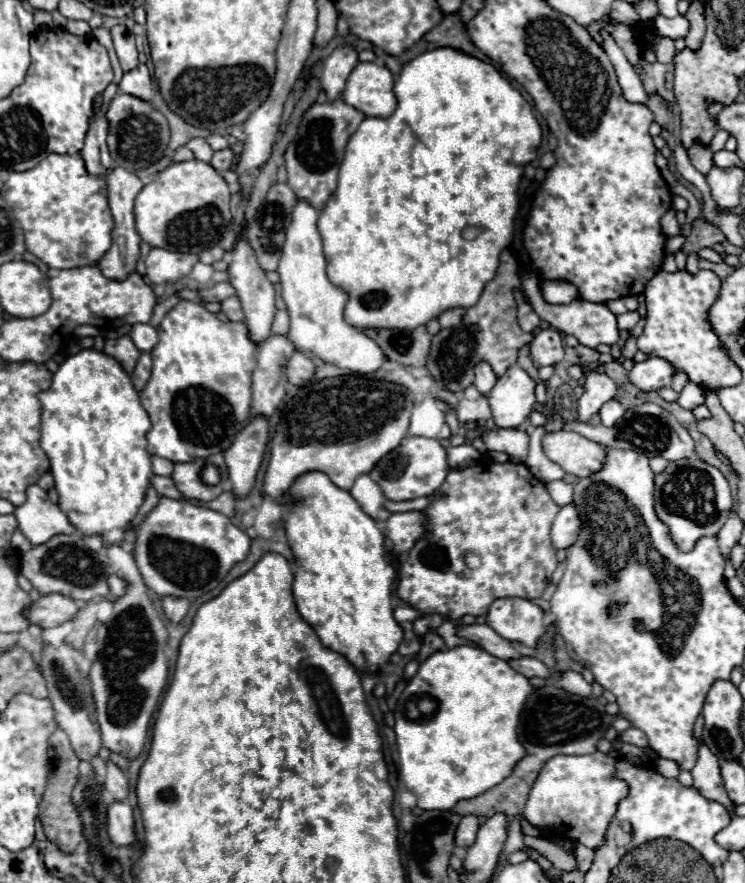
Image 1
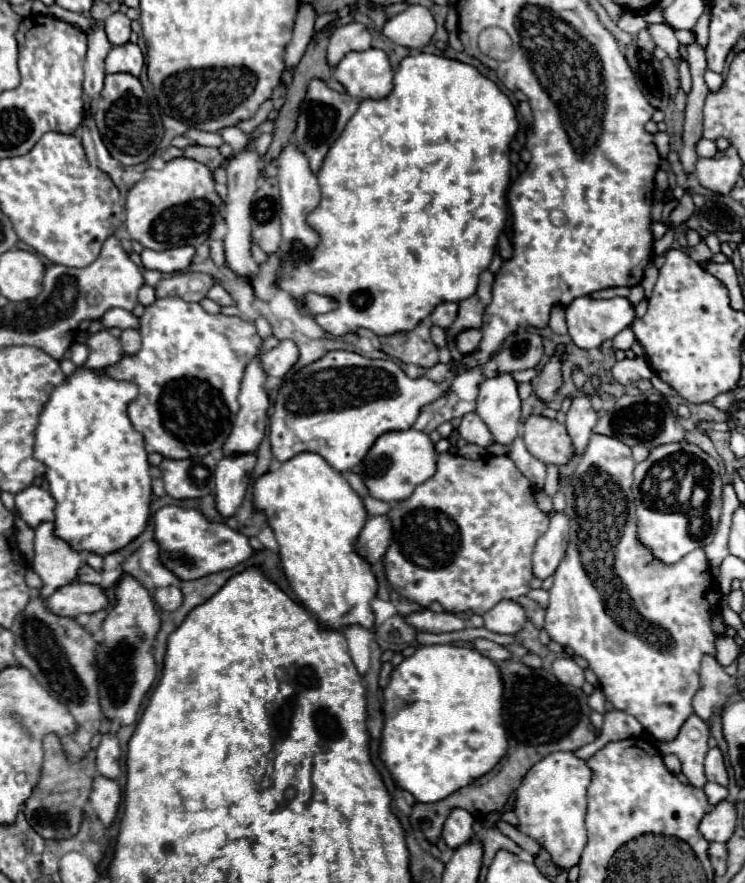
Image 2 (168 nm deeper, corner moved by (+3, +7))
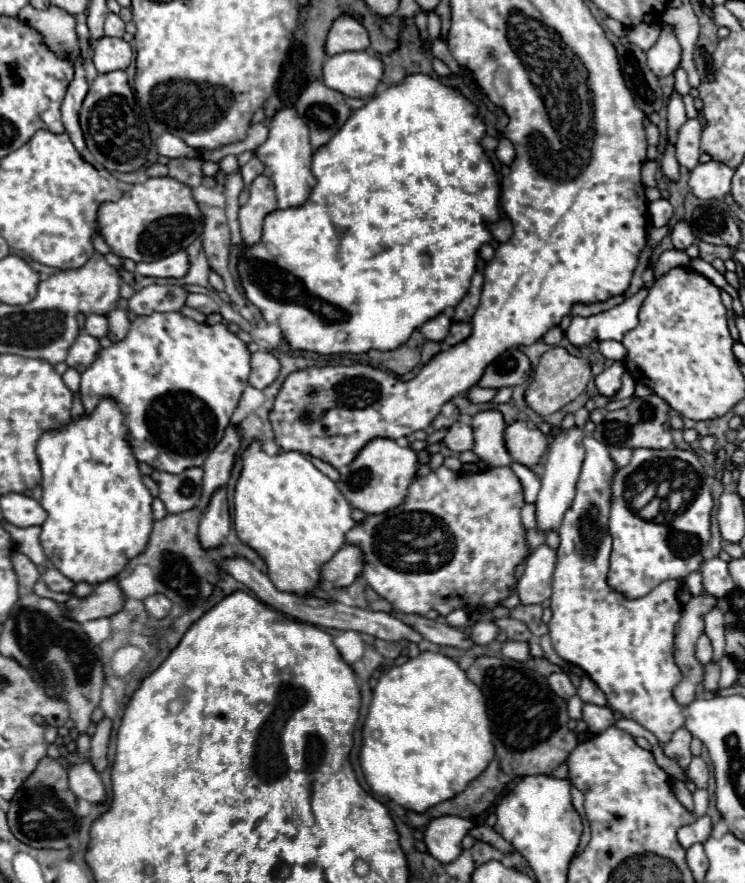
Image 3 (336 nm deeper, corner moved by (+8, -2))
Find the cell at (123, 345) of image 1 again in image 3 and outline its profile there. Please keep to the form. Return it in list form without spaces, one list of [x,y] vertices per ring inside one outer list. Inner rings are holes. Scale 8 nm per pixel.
[[[78,334],[78,338],[74,340],[74,344],[70,346],[68,350],[68,358],[66,358],[66,364],[76,368],[78,372],[84,372],[92,366],[92,362],[96,360],[98,352],[102,350],[100,342],[94,338],[94,336],[88,336],[88,334]]]

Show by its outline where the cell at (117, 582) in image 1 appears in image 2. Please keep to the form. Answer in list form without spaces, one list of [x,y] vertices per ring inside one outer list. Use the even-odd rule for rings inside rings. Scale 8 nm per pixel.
[[[83,565],[79,571],[77,571],[77,579],[79,583],[101,583],[101,573],[93,571],[89,565]]]

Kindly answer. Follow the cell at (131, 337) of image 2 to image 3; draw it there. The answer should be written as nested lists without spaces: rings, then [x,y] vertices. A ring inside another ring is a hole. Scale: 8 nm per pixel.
[[[114,310],[108,314],[108,320],[110,320],[110,332],[108,332],[108,338],[112,342],[120,342],[126,338],[128,334],[128,328],[130,328],[130,320],[126,316],[126,312],[122,310]]]

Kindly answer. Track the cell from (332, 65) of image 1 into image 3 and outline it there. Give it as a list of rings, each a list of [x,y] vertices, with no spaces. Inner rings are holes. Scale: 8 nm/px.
[[[340,16],[326,40],[326,54],[334,56],[340,52],[354,52],[354,50],[366,50],[370,46],[370,38],[366,28],[356,22],[352,16]]]

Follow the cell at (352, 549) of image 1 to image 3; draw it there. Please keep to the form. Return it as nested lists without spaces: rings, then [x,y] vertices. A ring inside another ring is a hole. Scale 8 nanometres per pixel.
[[[254,442],[250,448],[244,450],[242,462],[244,462],[244,466],[242,466],[242,474],[240,474],[240,478],[238,478],[236,496],[234,496],[234,528],[236,528],[236,532],[238,532],[238,538],[240,538],[242,542],[246,542],[248,546],[252,546],[252,548],[266,560],[266,564],[268,564],[268,576],[270,576],[272,584],[274,584],[280,592],[288,592],[288,594],[296,594],[296,596],[304,598],[306,594],[310,594],[312,590],[316,590],[316,580],[320,580],[320,568],[342,548],[342,544],[346,542],[346,540],[344,540],[344,534],[346,534],[350,528],[356,526],[356,522],[354,522],[354,518],[352,518],[352,506],[350,506],[348,500],[342,496],[342,492],[338,490],[338,486],[336,486],[328,476],[324,476],[324,474],[322,474],[304,454],[300,454],[300,452],[278,452],[276,456],[268,456],[268,454],[262,450],[262,446],[260,446],[258,442]]]

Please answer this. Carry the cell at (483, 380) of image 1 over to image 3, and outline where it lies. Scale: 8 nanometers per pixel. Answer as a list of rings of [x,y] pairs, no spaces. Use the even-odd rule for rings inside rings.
[[[454,322],[454,324],[452,324],[452,328],[450,328],[450,334],[448,334],[448,336],[446,336],[446,340],[444,340],[444,344],[446,344],[446,346],[456,346],[456,344],[464,342],[470,334],[472,334],[470,324]]]

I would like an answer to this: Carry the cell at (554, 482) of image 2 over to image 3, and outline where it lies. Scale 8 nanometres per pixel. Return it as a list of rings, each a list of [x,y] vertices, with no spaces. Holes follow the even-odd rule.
[[[526,504],[522,508],[522,522],[526,528],[534,528],[536,526],[536,506],[534,504]]]

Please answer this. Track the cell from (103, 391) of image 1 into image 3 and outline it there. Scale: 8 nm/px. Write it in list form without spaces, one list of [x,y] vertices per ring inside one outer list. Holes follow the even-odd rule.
[[[102,398],[98,408],[90,414],[72,418],[60,428],[46,430],[38,440],[36,454],[42,468],[42,500],[40,504],[48,512],[46,522],[42,524],[40,544],[50,558],[50,562],[72,582],[98,584],[114,578],[122,572],[128,560],[136,558],[148,544],[152,530],[152,496],[142,482],[138,470],[138,460],[132,452],[128,440],[130,430],[124,420],[124,414],[112,398]]]

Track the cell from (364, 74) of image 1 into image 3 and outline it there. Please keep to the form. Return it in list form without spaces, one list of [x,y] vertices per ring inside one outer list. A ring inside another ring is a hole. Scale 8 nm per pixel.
[[[342,52],[324,62],[324,84],[350,98],[374,96],[382,74],[382,60],[368,52]]]

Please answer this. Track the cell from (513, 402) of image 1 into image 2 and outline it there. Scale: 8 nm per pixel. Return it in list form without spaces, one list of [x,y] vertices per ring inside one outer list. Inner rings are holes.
[[[497,375],[481,383],[477,415],[489,427],[495,443],[513,443],[521,429],[521,399],[517,395],[517,383],[511,375]]]

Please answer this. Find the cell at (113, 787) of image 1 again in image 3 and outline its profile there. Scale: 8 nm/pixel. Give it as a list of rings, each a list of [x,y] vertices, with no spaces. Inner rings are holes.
[[[104,718],[102,722],[96,724],[96,734],[92,736],[92,746],[90,746],[90,764],[102,772],[108,766],[106,754],[108,754],[108,742],[110,742],[110,730],[112,722]]]

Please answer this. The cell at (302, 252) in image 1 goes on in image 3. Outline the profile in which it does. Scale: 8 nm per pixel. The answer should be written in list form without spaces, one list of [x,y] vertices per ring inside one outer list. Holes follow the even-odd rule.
[[[286,108],[280,110],[270,122],[268,122],[270,134],[268,140],[256,148],[256,156],[264,162],[264,174],[274,182],[274,190],[276,190],[276,198],[278,198],[278,208],[296,208],[300,204],[304,204],[304,200],[308,200],[316,180],[312,176],[310,164],[312,164],[312,148],[310,148],[310,140],[308,140],[308,126],[302,122],[302,118],[298,118],[296,110]]]

